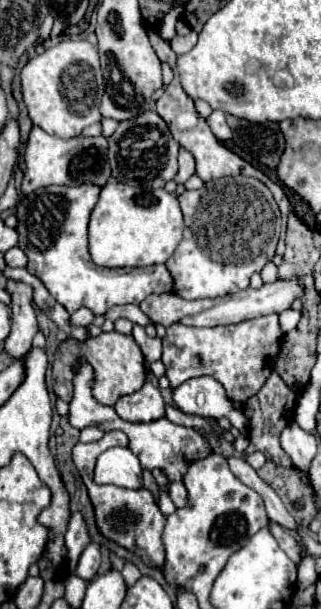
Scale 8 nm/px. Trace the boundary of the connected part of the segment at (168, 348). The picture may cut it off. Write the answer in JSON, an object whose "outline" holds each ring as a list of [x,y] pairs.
{"outline":[[[276,313],[222,327],[186,327],[174,323],[166,329],[166,337],[162,339],[162,363],[166,365],[166,377],[172,389],[192,377],[210,375],[224,385],[226,397],[244,403],[258,393],[272,373],[282,341],[284,331],[280,329]]]}

